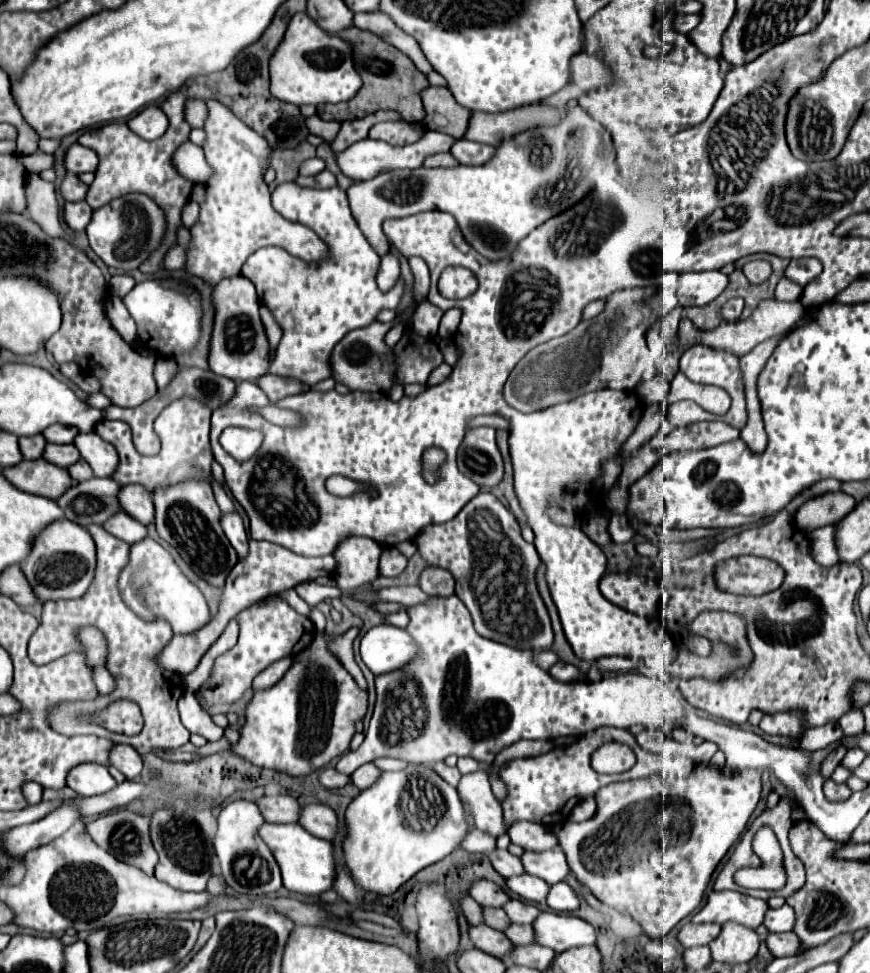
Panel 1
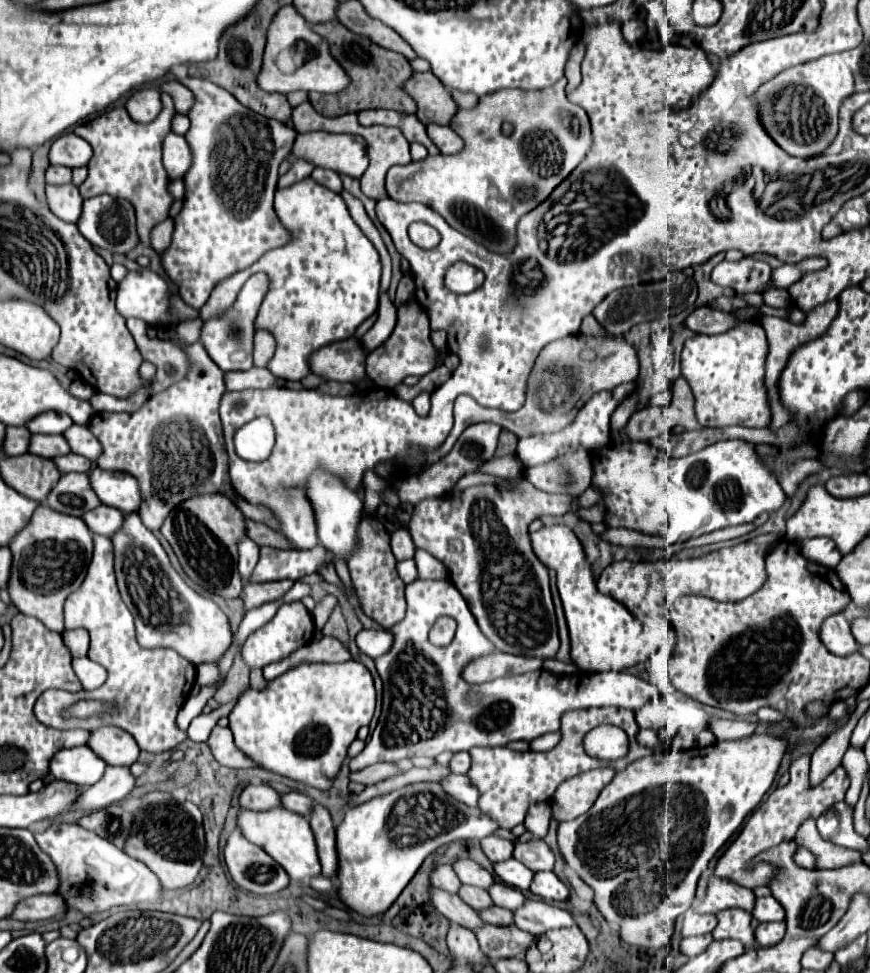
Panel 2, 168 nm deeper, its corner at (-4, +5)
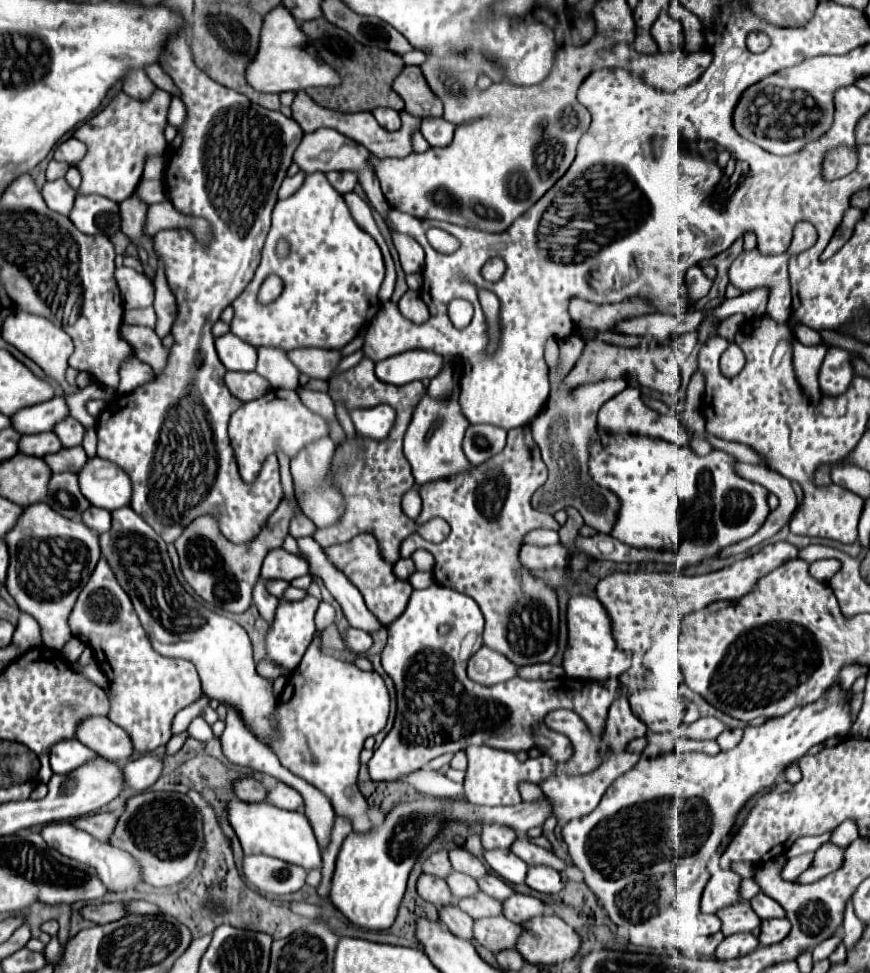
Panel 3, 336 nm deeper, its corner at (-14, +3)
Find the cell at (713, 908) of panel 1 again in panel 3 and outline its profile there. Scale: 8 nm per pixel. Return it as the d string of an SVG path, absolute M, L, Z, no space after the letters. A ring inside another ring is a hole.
M717 871L707 881L703 895L701 895L701 913L715 913L721 907L733 905L735 901L741 901L739 897L739 875L733 871Z

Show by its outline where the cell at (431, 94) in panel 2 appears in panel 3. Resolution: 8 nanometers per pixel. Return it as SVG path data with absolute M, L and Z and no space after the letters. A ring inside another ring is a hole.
M403 67L403 71L393 81L393 91L403 99L407 111L413 117L441 117L443 103L431 93L429 85L423 81L419 67Z

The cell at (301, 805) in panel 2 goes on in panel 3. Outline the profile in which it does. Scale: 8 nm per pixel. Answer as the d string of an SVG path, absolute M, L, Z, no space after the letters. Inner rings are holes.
M277 783L273 789L267 791L267 801L277 805L279 809L289 809L289 811L301 811L303 809L303 797L289 785Z

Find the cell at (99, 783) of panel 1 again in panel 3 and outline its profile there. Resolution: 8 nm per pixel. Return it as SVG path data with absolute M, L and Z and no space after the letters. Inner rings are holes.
M77 739L59 741L51 747L49 753L53 773L61 773L61 775L69 773L69 769L77 769L79 765L83 765L83 761L89 761L91 757L95 757L95 753L83 747Z

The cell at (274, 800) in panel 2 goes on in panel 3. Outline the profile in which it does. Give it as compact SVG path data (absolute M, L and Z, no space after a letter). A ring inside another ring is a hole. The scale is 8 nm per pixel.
M253 777L233 781L231 789L233 789L237 799L247 801L247 803L259 803L259 801L267 799L267 789L259 781L255 781Z

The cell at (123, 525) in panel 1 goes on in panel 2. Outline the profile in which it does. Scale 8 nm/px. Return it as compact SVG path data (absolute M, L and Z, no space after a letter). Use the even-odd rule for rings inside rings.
M101 505L101 507L97 507L97 511L89 511L89 515L85 515L83 521L87 523L87 527L93 533L115 535L123 527L125 513L119 511L119 509L115 509L115 507Z

